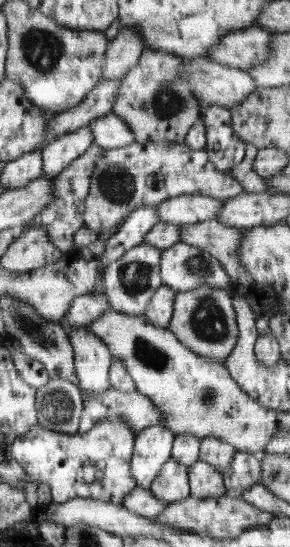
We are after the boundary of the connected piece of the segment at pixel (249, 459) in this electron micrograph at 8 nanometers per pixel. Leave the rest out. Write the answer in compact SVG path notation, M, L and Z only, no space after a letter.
M237 451L230 469L222 475L226 487L226 495L241 498L241 495L253 485L259 483L259 476L263 473L263 453L247 453Z

